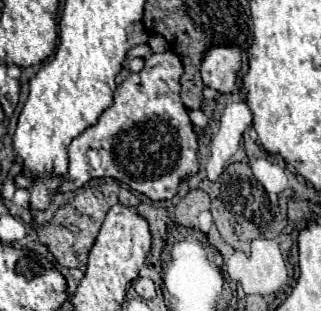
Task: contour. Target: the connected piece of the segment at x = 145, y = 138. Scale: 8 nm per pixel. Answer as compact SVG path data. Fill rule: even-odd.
M152 53L140 73L130 73L116 89L114 103L100 119L78 135L70 147L70 167L60 191L80 189L90 179L112 177L118 183L148 195L152 201L166 201L178 193L186 177L198 173L198 139L180 101L182 63L176 53ZM98 149L100 167L90 169L86 151Z

